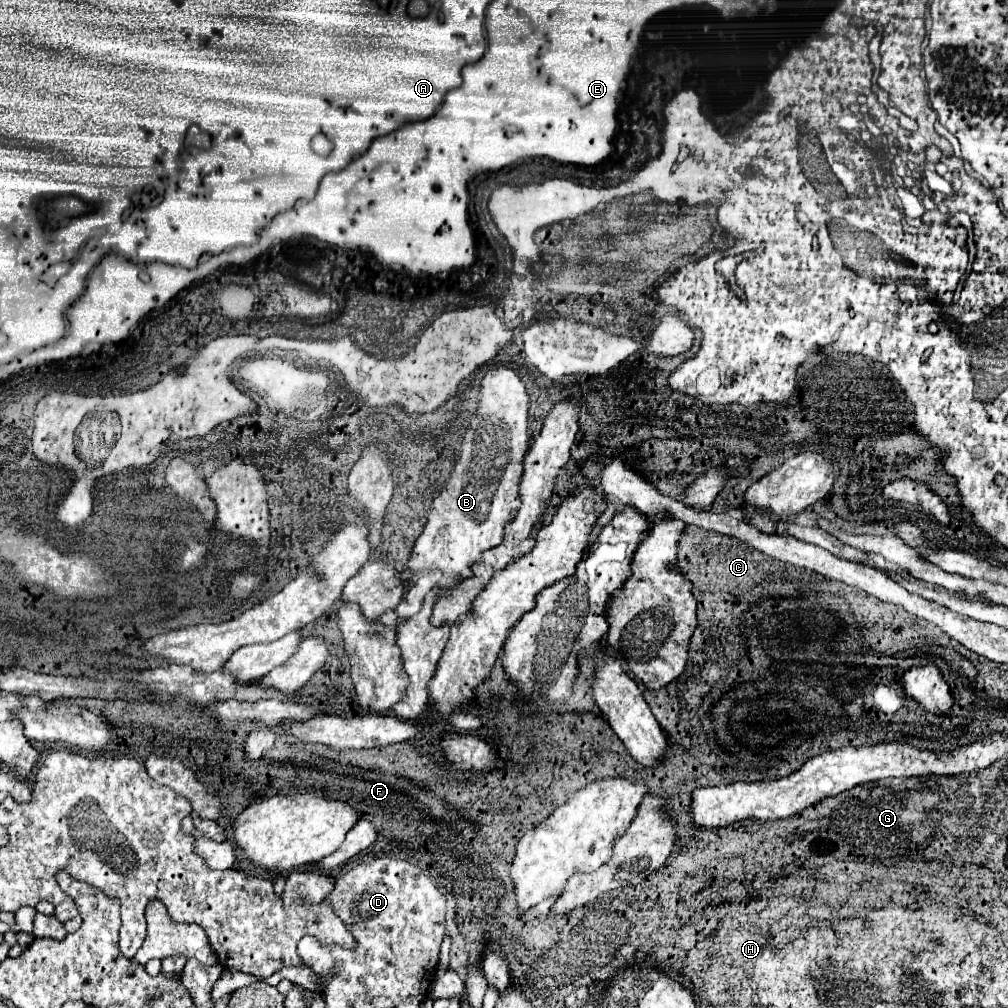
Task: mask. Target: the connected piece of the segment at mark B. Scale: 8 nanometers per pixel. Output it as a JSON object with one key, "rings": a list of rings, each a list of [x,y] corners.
{"rings":[[[496,366],[484,374],[478,408],[462,438],[460,456],[444,490],[434,498],[428,522],[412,550],[408,562],[412,578],[408,592],[396,608],[400,614],[398,624],[420,610],[432,586],[440,586],[444,592],[458,580],[472,576],[470,566],[478,562],[488,548],[502,542],[504,526],[512,522],[512,514],[520,508],[518,482],[522,476],[522,458],[530,448],[528,408],[528,392],[512,368]]]}

